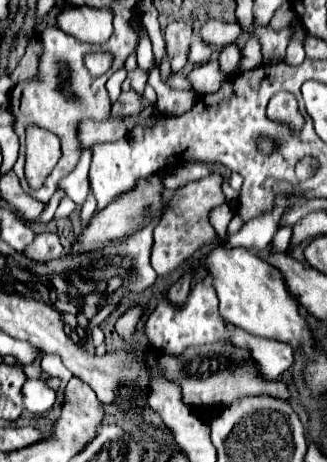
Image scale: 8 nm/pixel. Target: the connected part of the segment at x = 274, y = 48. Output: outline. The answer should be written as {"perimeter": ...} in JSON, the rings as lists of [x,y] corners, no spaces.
{"perimeter":[[[256,27],[254,35],[258,35],[262,45],[262,55],[266,63],[274,63],[276,59],[284,61],[286,47],[290,43],[290,31],[274,31],[272,27]]]}

